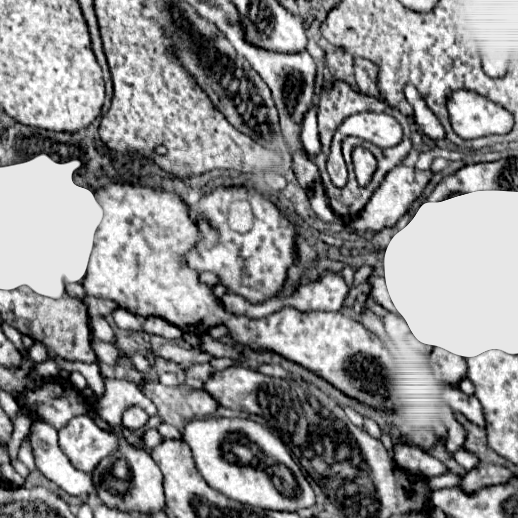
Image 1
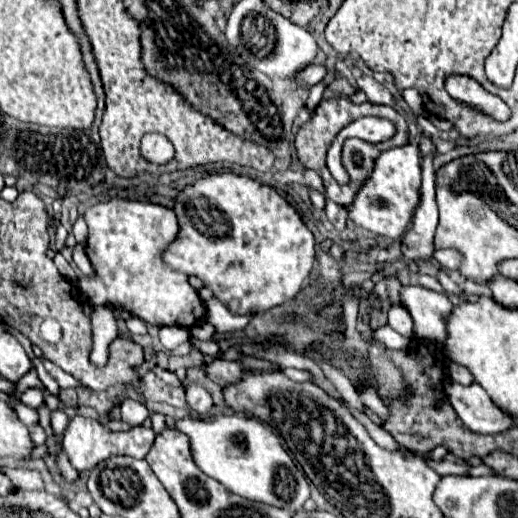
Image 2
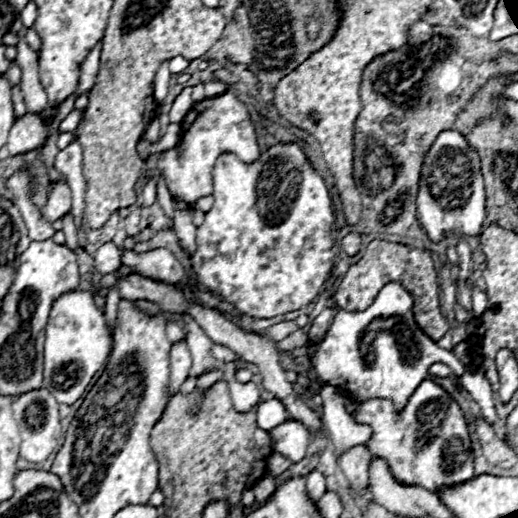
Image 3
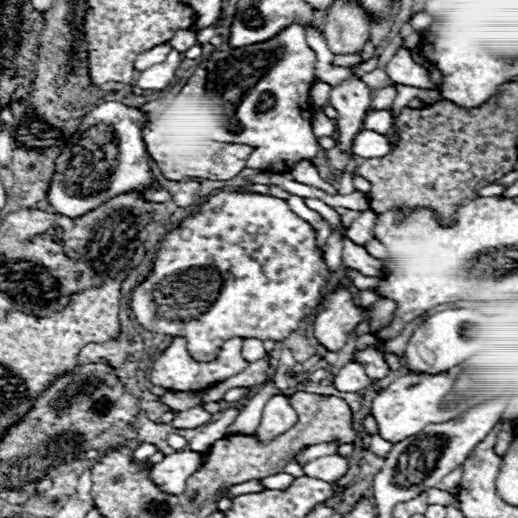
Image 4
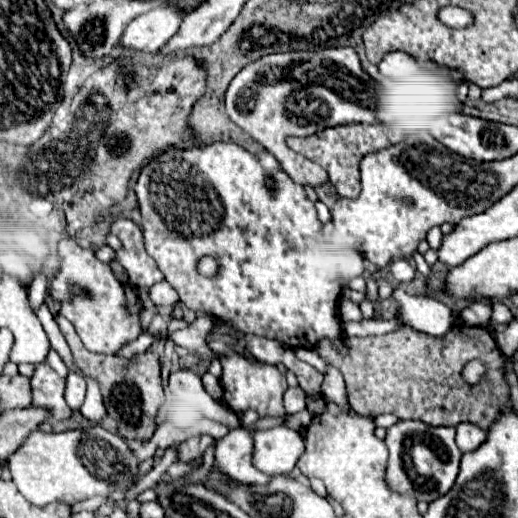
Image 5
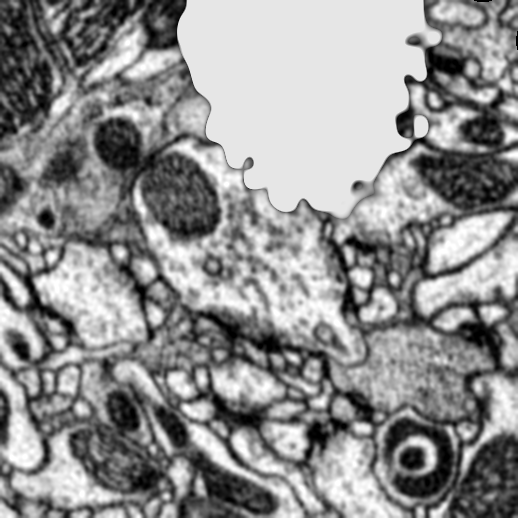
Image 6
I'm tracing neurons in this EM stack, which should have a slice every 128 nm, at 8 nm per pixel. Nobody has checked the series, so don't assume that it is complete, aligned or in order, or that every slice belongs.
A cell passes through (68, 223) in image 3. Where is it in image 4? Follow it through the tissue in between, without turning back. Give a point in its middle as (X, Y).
(308, 454)

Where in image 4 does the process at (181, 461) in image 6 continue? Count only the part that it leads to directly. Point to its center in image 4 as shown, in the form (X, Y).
(377, 369)

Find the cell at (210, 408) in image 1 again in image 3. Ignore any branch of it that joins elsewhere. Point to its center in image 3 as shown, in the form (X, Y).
(107, 259)

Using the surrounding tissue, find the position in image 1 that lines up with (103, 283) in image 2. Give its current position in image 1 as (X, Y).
(103, 283)

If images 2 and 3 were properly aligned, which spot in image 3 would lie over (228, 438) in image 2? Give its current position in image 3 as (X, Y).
(84, 307)

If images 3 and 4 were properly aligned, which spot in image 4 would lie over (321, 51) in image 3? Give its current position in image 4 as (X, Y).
(59, 345)

